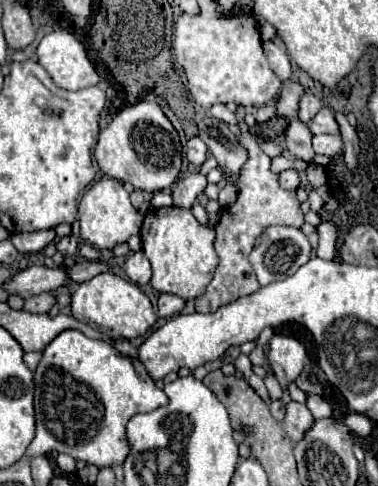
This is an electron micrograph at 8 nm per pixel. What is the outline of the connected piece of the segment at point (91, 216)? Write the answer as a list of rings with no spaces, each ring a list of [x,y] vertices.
[[[102,177],[84,193],[78,207],[78,221],[80,221],[80,237],[86,243],[94,245],[96,249],[106,251],[114,249],[118,243],[128,241],[132,235],[138,235],[144,217],[132,207],[128,193],[118,179]]]

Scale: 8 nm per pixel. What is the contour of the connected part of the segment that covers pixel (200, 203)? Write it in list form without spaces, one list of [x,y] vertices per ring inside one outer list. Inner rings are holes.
[[[202,191],[200,195],[198,195],[198,199],[196,199],[196,203],[192,205],[192,213],[194,213],[194,217],[200,221],[200,223],[206,223],[208,225],[208,215],[206,215],[206,203],[208,203],[208,197],[206,197],[206,193]]]

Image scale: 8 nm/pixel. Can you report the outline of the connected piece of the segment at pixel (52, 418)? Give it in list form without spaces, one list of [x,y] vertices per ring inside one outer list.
[[[68,329],[62,331],[54,341],[44,349],[44,357],[34,373],[34,409],[36,409],[36,437],[26,449],[24,457],[32,459],[50,451],[66,453],[74,459],[92,463],[96,467],[122,465],[130,453],[130,443],[126,437],[128,421],[138,413],[150,413],[168,403],[168,397],[156,383],[150,379],[146,369],[134,359],[124,359],[110,343],[96,341],[86,337],[80,331]]]

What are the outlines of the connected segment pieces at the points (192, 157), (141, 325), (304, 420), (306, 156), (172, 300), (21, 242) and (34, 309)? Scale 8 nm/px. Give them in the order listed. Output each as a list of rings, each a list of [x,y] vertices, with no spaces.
[[[192,137],[188,139],[188,149],[186,149],[186,155],[188,155],[188,161],[194,163],[194,165],[202,165],[206,161],[206,143],[200,139],[200,137]]]
[[[110,271],[100,273],[90,281],[84,281],[78,285],[78,289],[72,293],[72,317],[102,331],[106,337],[112,337],[112,339],[142,337],[158,319],[146,293],[138,285]]]
[[[296,401],[286,403],[286,417],[284,417],[282,425],[288,431],[288,437],[292,439],[292,443],[298,443],[300,435],[304,435],[304,431],[308,431],[308,427],[312,427],[312,419],[314,417],[306,405],[296,403]]]
[[[290,119],[286,131],[286,149],[290,151],[292,157],[304,159],[304,161],[314,161],[314,151],[312,151],[312,133],[300,119]]]
[[[162,293],[158,299],[158,317],[174,317],[180,315],[184,309],[184,299],[172,293]]]
[[[54,229],[32,231],[32,233],[16,233],[16,235],[12,235],[12,243],[20,253],[30,253],[30,251],[44,249],[48,243],[54,241],[54,237],[56,237]]]
[[[40,293],[40,295],[34,295],[34,297],[26,299],[24,311],[30,311],[30,313],[48,313],[54,303],[56,303],[56,299],[54,299],[52,293]]]

